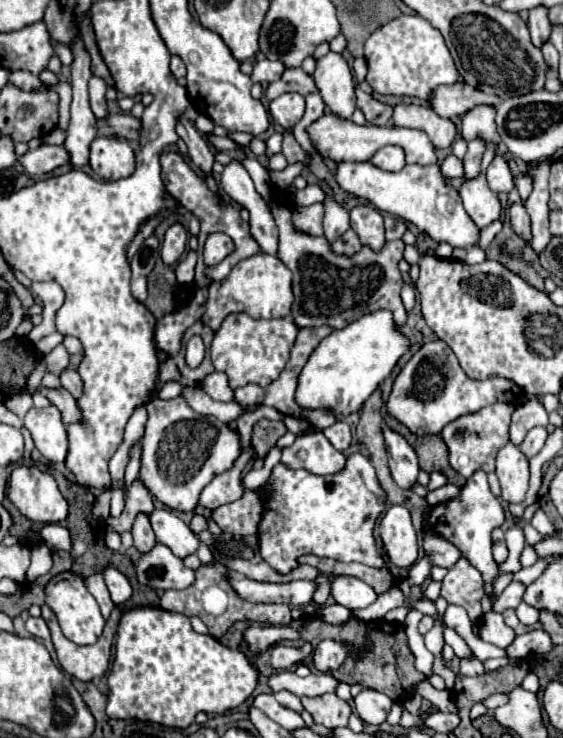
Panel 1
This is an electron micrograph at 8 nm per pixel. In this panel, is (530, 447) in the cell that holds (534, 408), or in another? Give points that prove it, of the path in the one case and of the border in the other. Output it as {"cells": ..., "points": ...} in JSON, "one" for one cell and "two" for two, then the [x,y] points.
{"cells":"two","points":[[520,446],[523,443],[525,436],[529,433],[529,430],[532,430],[536,427],[546,428]]}

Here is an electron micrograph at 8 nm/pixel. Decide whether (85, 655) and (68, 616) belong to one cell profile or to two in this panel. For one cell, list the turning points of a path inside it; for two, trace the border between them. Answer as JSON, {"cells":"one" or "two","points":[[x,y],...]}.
{"cells":"two","points":[[45,603],[55,613],[63,634],[71,642],[78,645],[94,644],[103,633],[106,621]]}

